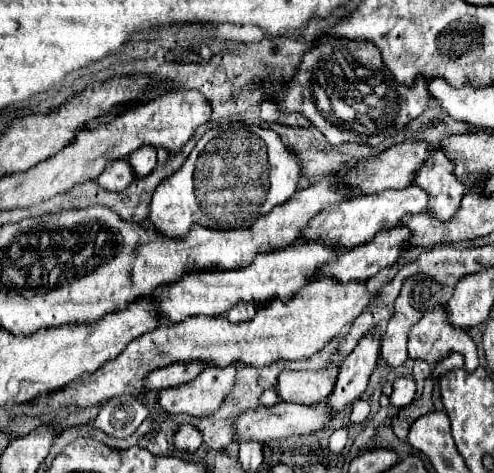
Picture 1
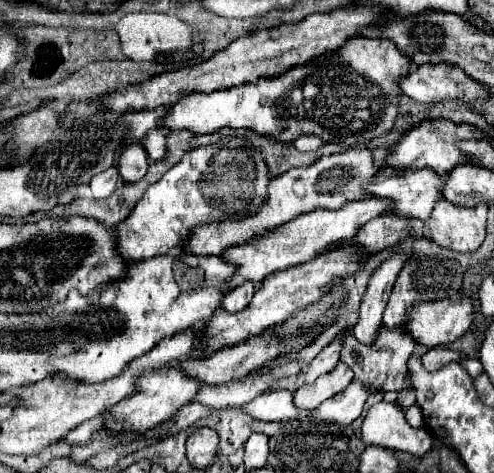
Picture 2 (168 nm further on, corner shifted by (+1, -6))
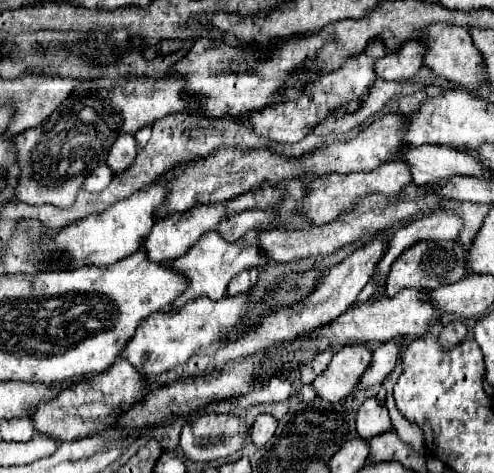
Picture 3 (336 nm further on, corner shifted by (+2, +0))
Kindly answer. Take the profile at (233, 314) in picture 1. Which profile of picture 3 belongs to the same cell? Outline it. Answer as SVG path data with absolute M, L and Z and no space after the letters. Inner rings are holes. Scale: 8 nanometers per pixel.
M247 269L243 273L239 273L237 277L233 277L233 281L227 287L227 295L239 295L249 291L253 285L257 283L257 269Z

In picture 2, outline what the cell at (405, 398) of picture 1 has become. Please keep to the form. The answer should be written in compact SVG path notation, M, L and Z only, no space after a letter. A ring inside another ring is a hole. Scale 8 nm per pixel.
M432 347L432 349L428 349L428 353L422 355L422 363L430 371L436 371L438 367L444 367L446 363L464 361L464 359L468 359L466 353L454 351L454 349L448 349L448 347Z

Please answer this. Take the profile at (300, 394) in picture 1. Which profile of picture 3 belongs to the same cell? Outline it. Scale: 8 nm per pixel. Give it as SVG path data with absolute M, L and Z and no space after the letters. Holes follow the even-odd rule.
M349 345L335 353L327 371L321 373L311 387L317 395L329 403L337 403L347 397L371 361L371 351L365 345Z

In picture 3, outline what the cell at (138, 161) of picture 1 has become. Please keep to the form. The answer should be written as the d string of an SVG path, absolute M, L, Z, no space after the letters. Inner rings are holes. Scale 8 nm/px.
M121 135L113 143L113 149L109 151L107 165L115 173L121 173L121 171L129 169L129 165L133 165L135 157L137 157L137 141L135 141L135 137L133 135Z

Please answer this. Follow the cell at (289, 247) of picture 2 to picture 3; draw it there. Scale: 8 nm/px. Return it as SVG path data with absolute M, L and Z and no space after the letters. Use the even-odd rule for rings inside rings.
M293 213L289 219L275 217L267 227L247 231L245 237L239 237L239 241L225 241L217 231L205 233L205 235L199 239L199 243L195 243L183 257L177 257L177 259L171 263L173 269L185 273L187 279L189 279L187 291L185 291L181 297L177 297L177 301L173 303L173 307L181 307L181 305L185 305L187 301L193 301L193 299L197 299L197 297L201 297L201 295L207 295L209 299L217 301L217 299L225 297L225 289L227 289L229 281L231 281L237 273L241 273L241 271L245 271L245 269L251 269L251 267L255 267L255 269L265 269L267 263L269 263L269 259L267 259L267 255L263 253L263 249L261 249L259 243L257 243L257 233L271 231L271 229L287 229L287 231L291 231L291 229L311 229L311 227L313 227L313 223L309 223L309 217L305 217L303 213Z

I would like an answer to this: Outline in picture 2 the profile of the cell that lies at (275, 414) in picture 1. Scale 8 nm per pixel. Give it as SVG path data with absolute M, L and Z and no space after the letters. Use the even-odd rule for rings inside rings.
M352 381L342 393L334 395L326 403L322 403L322 407L310 411L310 415L312 415L312 419L326 419L328 423L350 425L352 421L356 421L362 415L364 403L368 401L370 395L372 393L364 383Z

